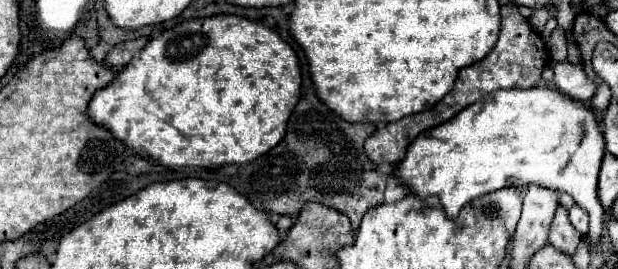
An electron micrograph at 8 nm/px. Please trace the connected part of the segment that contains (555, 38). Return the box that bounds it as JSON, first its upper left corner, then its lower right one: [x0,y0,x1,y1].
[547,26,567,60]

